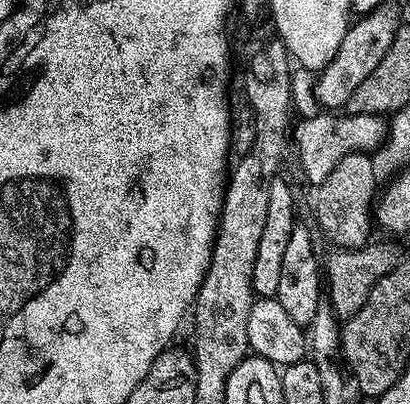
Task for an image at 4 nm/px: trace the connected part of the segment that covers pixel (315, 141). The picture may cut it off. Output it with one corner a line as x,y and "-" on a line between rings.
319,111
311,117
301,118
293,126
292,149
298,152
298,165
303,175
311,181
311,186
324,183
324,179
328,179
328,171
332,171
344,155
370,153
386,143
388,121
383,114
346,113
338,116
330,111

